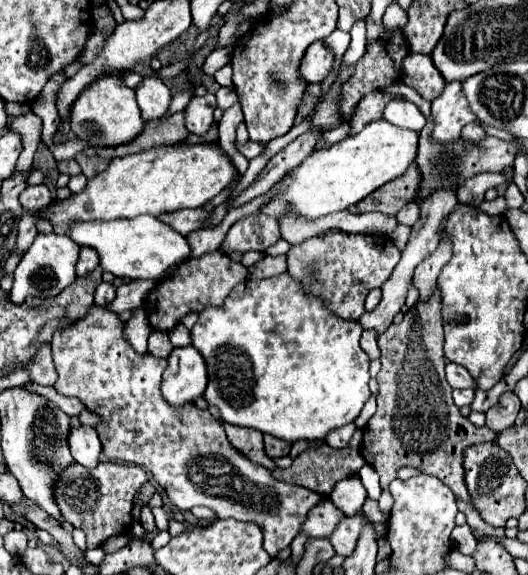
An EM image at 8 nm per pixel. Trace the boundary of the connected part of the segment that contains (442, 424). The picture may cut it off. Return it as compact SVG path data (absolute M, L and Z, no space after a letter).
M436 287L436 295L432 295L428 303L418 299L412 313L414 321L392 325L384 335L378 335L378 347L382 351L382 369L376 375L380 385L378 409L364 429L360 453L366 463L378 469L382 489L390 487L400 467L416 467L444 481L462 501L472 503L464 483L462 453L470 445L494 441L498 433L488 427L474 427L460 415L452 401L452 387L444 375L446 359L442 353L440 289Z

